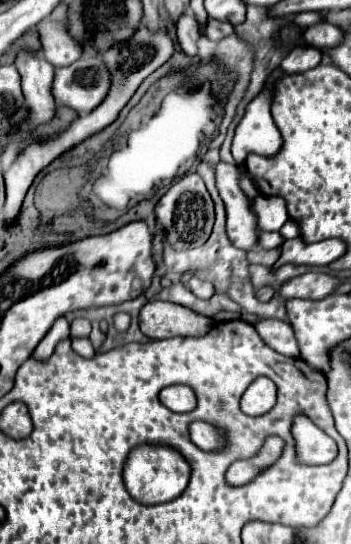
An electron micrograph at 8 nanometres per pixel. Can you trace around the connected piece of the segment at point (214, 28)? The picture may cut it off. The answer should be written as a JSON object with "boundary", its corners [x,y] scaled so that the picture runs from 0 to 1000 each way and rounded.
{"boundary":[[[593,37],[593,48],[587,48],[587,66],[593,74],[604,77],[621,77],[644,66],[667,63],[667,51],[650,44],[650,40],[610,40],[610,37]]]}

